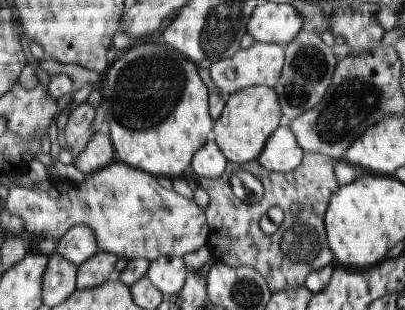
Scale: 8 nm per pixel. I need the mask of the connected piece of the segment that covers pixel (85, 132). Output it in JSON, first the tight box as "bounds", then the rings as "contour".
{"bounds":[64,101,95,163],"contour":[[[81,101],[80,105],[68,115],[64,133],[66,145],[74,157],[73,163],[93,138],[93,133],[95,133],[95,131],[91,131],[93,119],[95,119],[95,109],[91,105],[87,105],[86,101]]]}

